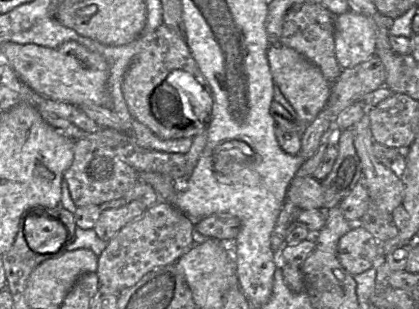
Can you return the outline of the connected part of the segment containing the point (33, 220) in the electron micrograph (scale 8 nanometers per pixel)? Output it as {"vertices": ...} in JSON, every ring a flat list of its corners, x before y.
{"vertices":[[37,211,27,214,24,234,28,246,40,254,57,251,67,238,67,230,59,220]]}

